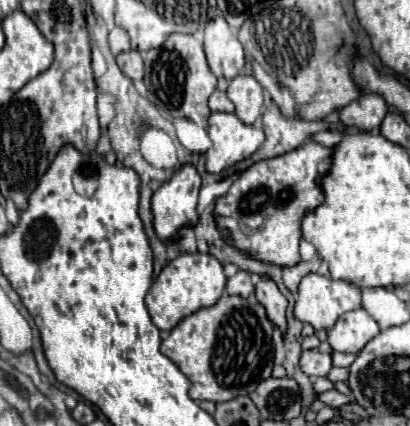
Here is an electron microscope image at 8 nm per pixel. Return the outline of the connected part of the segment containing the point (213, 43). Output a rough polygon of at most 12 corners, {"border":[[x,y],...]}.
{"border":[[222,16],[206,24],[204,52],[216,76],[232,80],[244,50]]}

